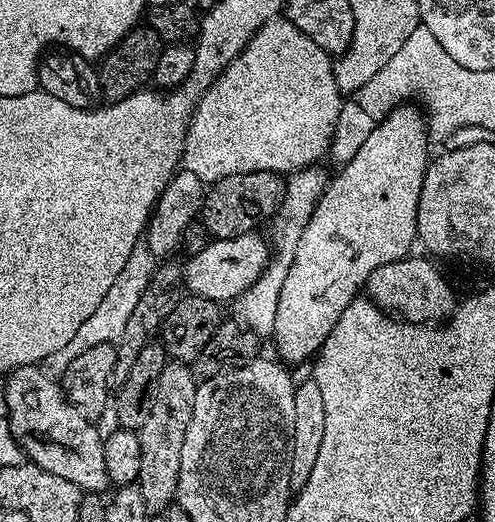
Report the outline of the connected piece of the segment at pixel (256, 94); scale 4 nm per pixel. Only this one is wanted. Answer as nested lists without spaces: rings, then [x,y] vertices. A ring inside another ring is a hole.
[[[286,17],[270,19],[200,97],[195,112],[191,114],[182,166],[197,173],[197,177],[204,181],[224,179],[237,173],[288,173],[298,167],[307,167],[326,153],[335,135],[339,114],[343,111],[342,98],[344,96],[335,80],[332,56],[309,41],[309,37],[305,37],[305,33],[301,33],[301,29]]]

